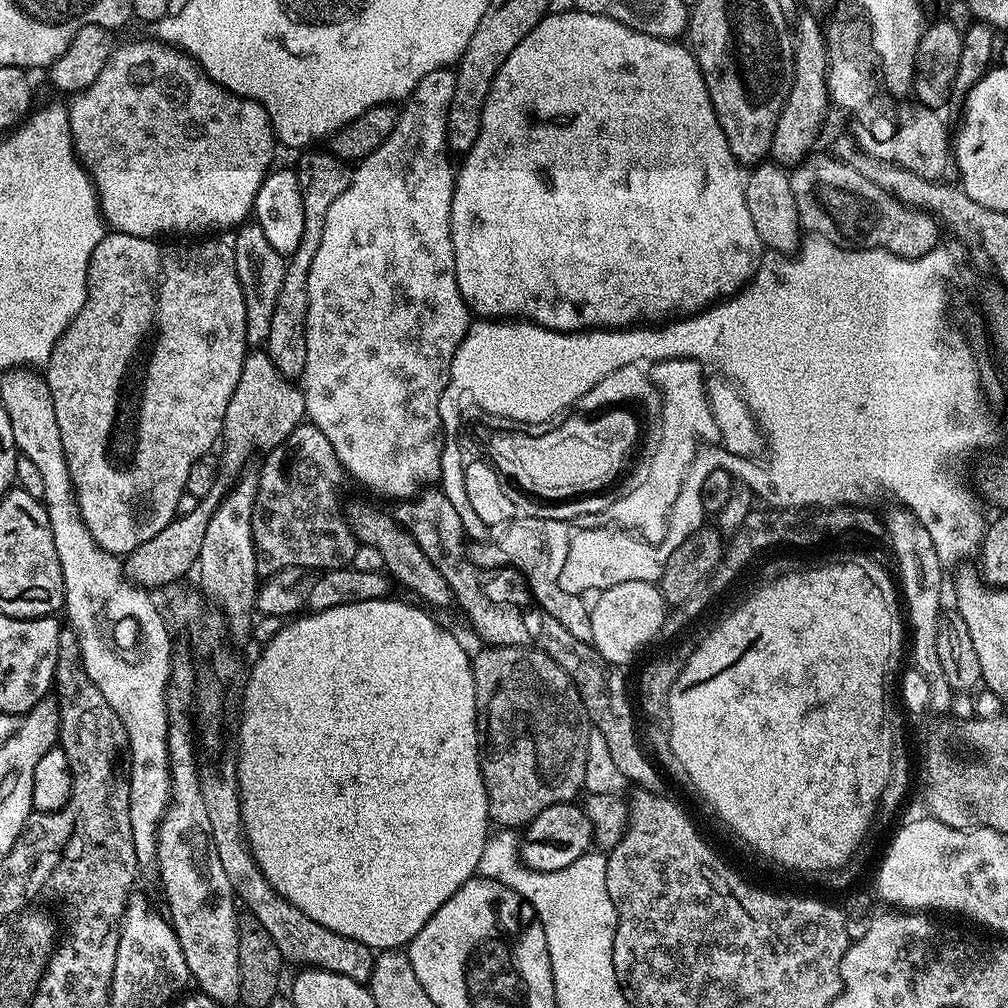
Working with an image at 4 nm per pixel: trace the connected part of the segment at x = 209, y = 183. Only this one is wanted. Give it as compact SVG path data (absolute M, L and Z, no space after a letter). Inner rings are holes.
M152 38L152 106L148 104L148 110L152 110L152 118L148 116L148 122L146 122L146 116L140 116L140 112L136 112L136 116L130 116L128 120L132 120L130 124L134 126L132 128L134 132L146 132L146 134L150 132L152 134L152 168L132 168L132 164L130 164L128 166L128 176L124 174L124 178L116 178L116 174L114 174L114 180L112 178L110 178L110 182L102 180L100 185L98 185L98 180L91 180L92 187L96 189L96 198L105 225L114 232L125 232L135 236L156 238L159 237L159 232L200 232L196 234L212 234L215 233L212 232L215 228L229 228L229 230L232 230L245 223L253 211L256 195L262 186L264 177L268 175L273 167L272 151L278 148L278 141L275 132L272 131L272 123L268 117L268 111L257 100L251 100L226 90L221 84L210 79L208 73L188 53L182 52L179 48L163 43L156 38Z

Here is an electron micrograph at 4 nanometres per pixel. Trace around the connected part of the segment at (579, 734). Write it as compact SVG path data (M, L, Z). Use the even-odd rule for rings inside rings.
M502 645L500 647L484 646L481 647L482 650L477 656L473 655L471 657L472 661L472 673L474 674L474 690L476 691L476 711L478 713L479 719L483 721L482 724L482 751L480 754L480 773L484 779L484 785L486 786L486 798L488 799L488 818L493 825L499 826L501 829L513 829L520 830L525 826L531 824L534 818L538 818L538 814L542 814L542 810L546 810L550 806L555 804L567 804L569 802L575 801L577 799L576 795L581 794L584 788L584 779L586 778L586 760L587 760L587 746L589 745L589 735L590 730L593 728L592 719L588 717L588 711L582 698L580 697L579 690L576 688L576 684L573 680L568 677L568 671L554 662L553 658L547 656L539 647L520 647L518 645Z

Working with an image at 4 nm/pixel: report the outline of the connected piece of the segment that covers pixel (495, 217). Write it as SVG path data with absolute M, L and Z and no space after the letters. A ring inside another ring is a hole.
M571 10L544 16L538 22L538 26L534 26L534 30L530 30L530 34L526 34L526 38L522 38L522 42L518 42L518 46L514 46L510 58L506 58L506 62L502 62L502 66L490 86L490 94L486 98L482 110L482 122L480 123L478 138L472 149L463 157L464 165L461 168L459 165L458 171L455 173L456 185L452 191L454 262L456 263L458 290L466 302L469 313L480 318L519 318L524 322L541 324L544 328L552 328L556 332L627 330L633 326L643 325L645 322L664 322L669 318L680 318L685 314L703 312L705 308L715 305L725 297L735 296L755 276L756 270L760 266L762 245L754 218L750 218L750 210L746 206L746 190L744 189L746 172L734 158L734 154L726 142L726 134L714 114L714 106L710 102L710 94L706 90L706 82L702 78L702 70L698 66L695 56L683 43L681 44L680 42L654 38L650 34L642 34L622 22L611 20L608 16Z

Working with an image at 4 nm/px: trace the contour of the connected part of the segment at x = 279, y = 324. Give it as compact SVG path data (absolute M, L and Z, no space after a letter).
M308 150L301 155L305 156L301 158L300 168L298 167L300 189L302 190L302 214L304 215L302 242L295 254L287 261L284 269L282 290L278 290L278 302L274 306L273 316L270 317L270 334L268 335L268 343L266 345L270 362L274 362L278 374L284 376L289 382L299 381L306 370L304 319L308 313L308 271L310 270L310 262L314 262L314 254L318 254L318 242L322 242L322 226L326 222L326 210L330 210L330 205L333 204L334 198L338 198L338 194L342 194L342 190L346 190L346 186L352 181L349 165L341 160L339 156L332 155L331 151L328 150L324 150L324 152L312 151L316 150Z

